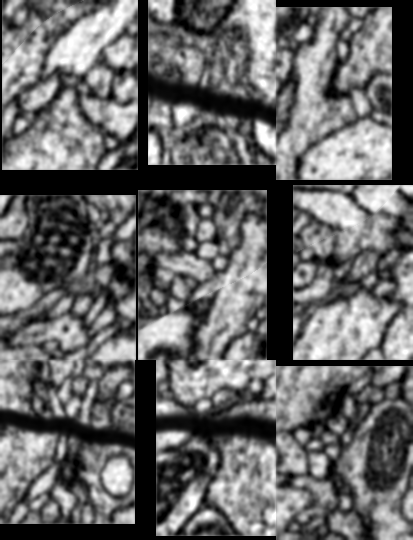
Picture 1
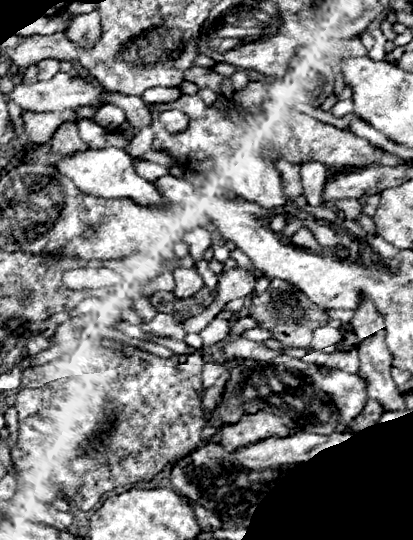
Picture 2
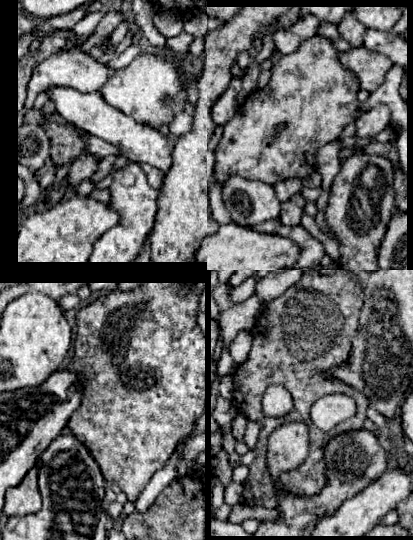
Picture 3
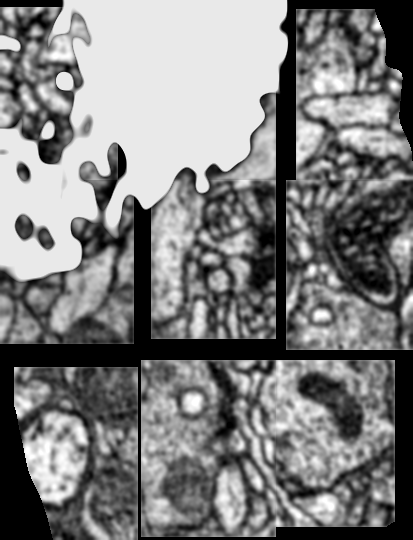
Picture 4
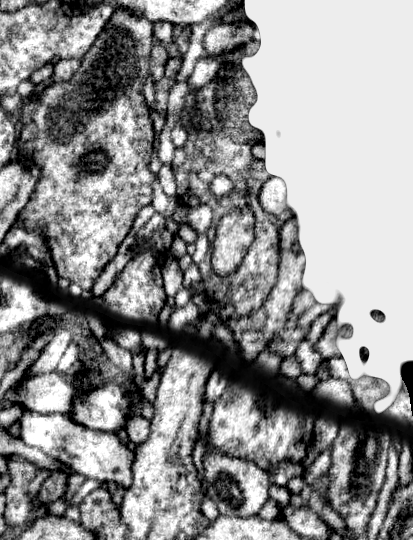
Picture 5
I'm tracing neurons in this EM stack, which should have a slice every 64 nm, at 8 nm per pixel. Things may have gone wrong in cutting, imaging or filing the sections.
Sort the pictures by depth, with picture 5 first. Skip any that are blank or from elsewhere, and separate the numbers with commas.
5, 3, 1, 4, 2

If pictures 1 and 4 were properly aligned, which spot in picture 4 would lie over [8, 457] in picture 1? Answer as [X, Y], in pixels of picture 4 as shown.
[279, 369]

